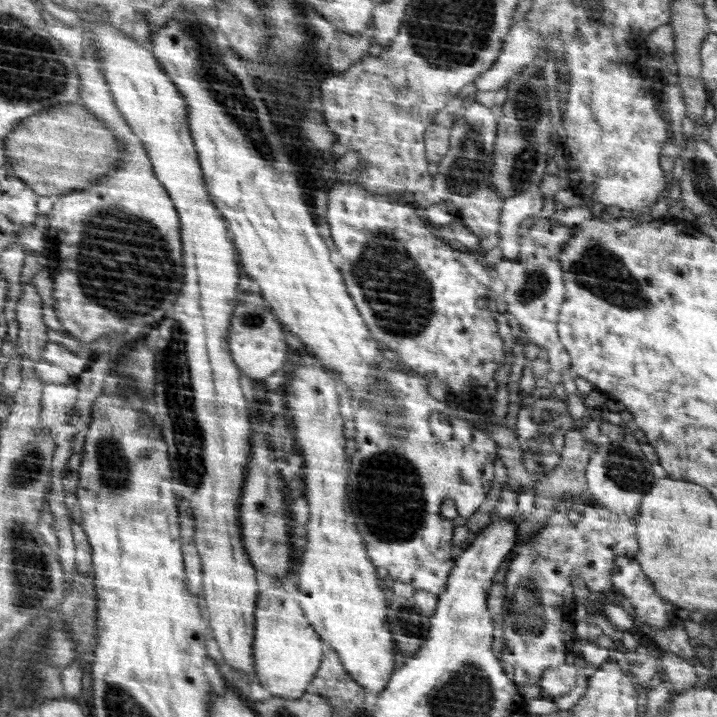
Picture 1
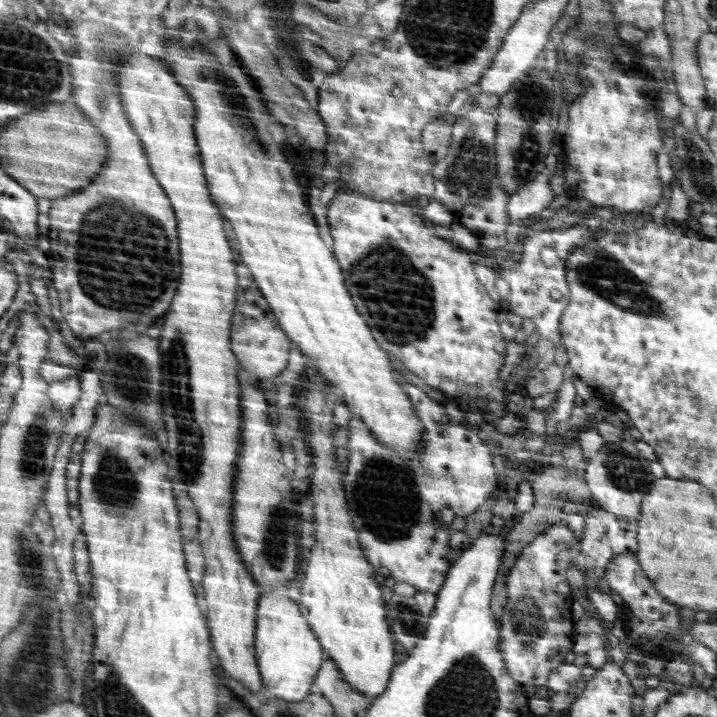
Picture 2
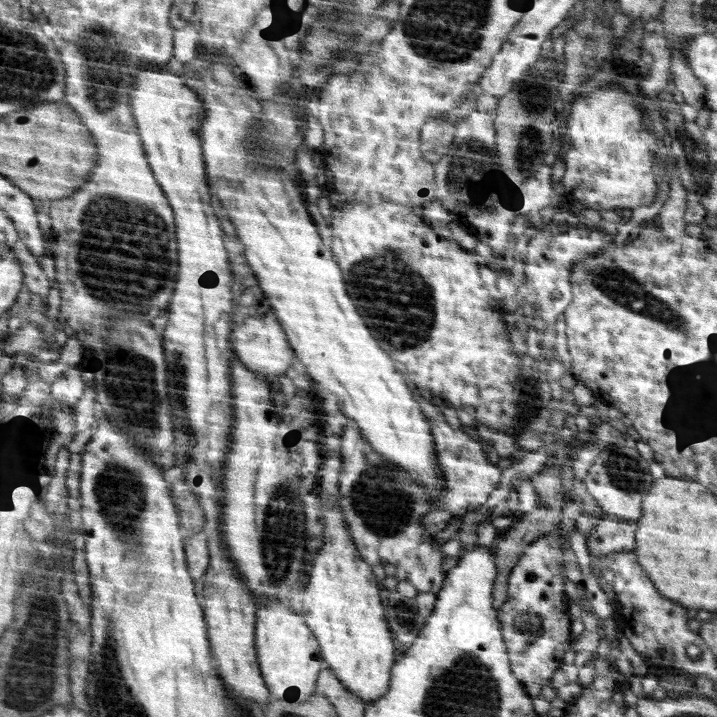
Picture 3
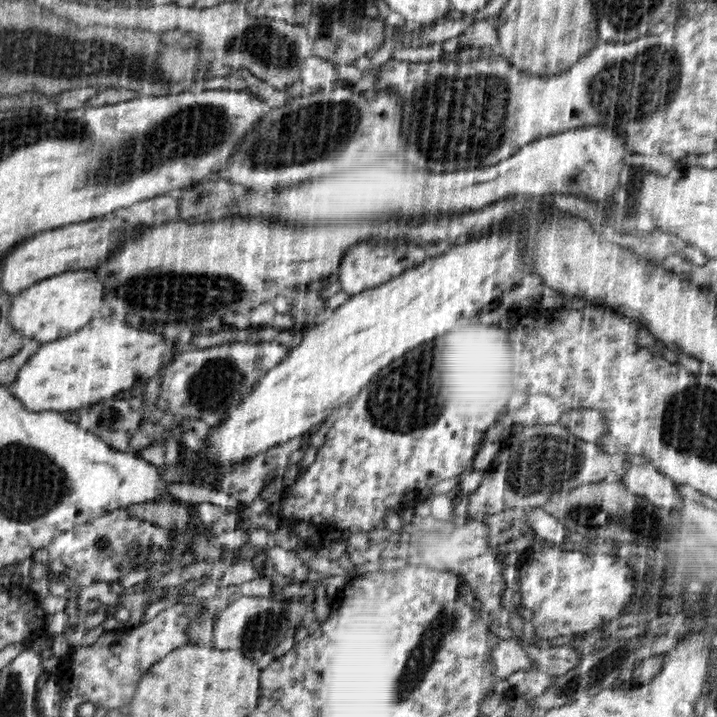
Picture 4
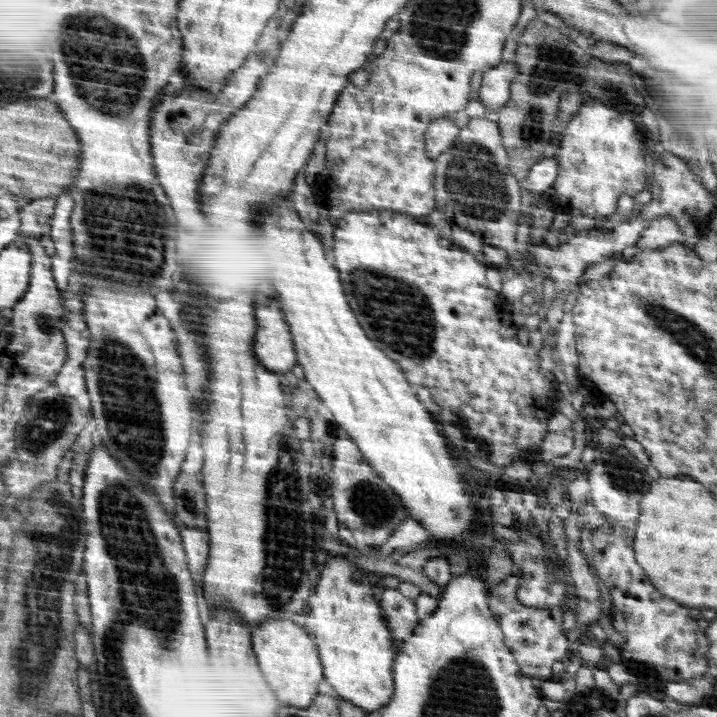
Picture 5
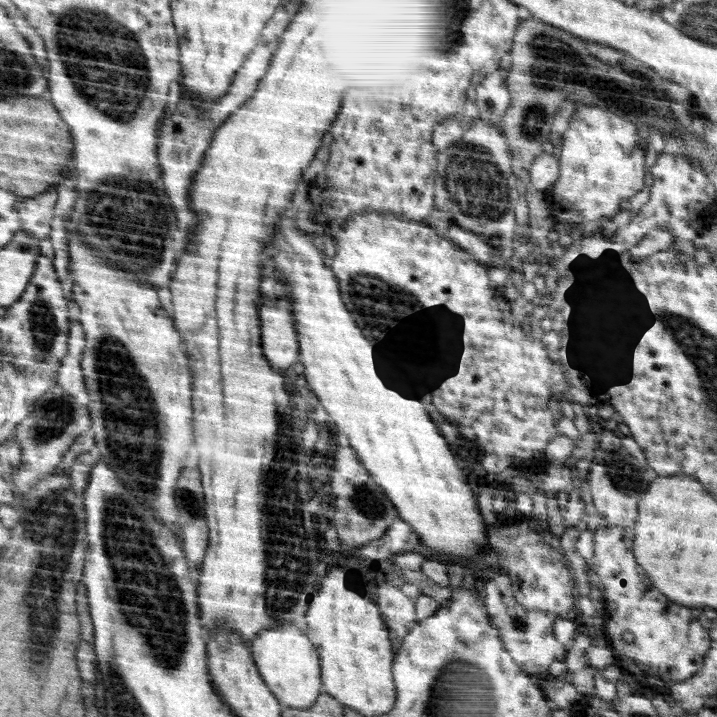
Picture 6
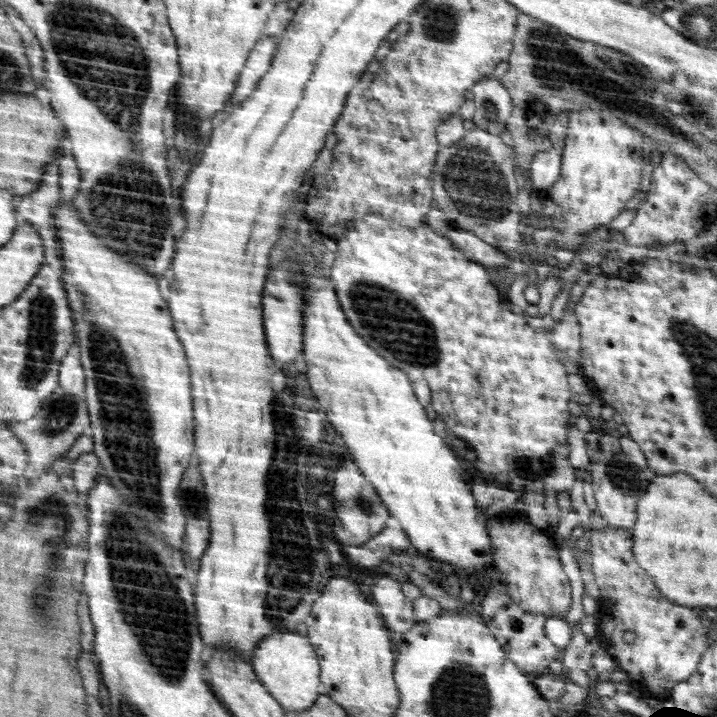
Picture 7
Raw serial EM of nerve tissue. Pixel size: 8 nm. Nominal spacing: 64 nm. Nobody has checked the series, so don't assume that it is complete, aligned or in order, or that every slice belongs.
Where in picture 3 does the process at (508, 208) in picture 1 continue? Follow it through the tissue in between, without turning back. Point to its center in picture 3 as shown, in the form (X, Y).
(538, 192)

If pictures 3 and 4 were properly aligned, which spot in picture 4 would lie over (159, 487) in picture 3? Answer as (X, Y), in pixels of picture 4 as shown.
(218, 167)

